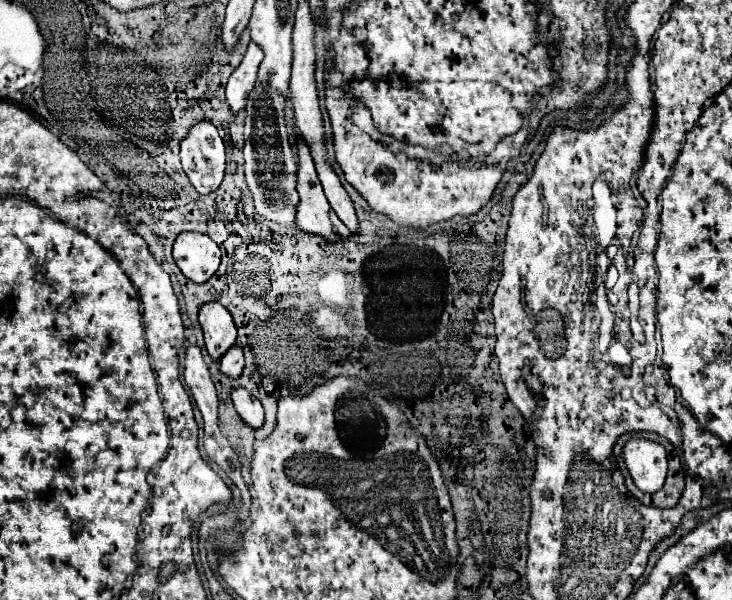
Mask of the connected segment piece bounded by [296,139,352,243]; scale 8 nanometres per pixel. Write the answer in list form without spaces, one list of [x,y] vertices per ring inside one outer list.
[[[298,139],[298,161],[300,161],[300,167],[298,167],[300,205],[298,205],[298,213],[296,213],[296,225],[302,231],[320,235],[330,243],[348,239],[352,233],[330,207],[330,203],[322,191],[314,161],[310,157],[310,149],[300,139]]]

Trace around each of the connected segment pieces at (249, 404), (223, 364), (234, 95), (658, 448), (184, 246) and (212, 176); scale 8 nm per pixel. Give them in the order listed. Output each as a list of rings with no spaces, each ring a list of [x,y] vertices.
[[[238,387],[232,391],[232,401],[234,407],[238,411],[238,415],[242,417],[244,423],[248,423],[250,427],[258,429],[264,423],[264,407],[262,403],[250,395],[250,391],[246,391],[244,387]]]
[[[234,345],[228,349],[228,353],[220,359],[220,371],[228,377],[236,379],[244,369],[244,351],[240,345]]]
[[[250,43],[244,61],[232,73],[232,77],[226,85],[226,101],[228,101],[234,115],[238,115],[246,107],[246,99],[248,99],[248,93],[252,91],[252,87],[254,87],[256,71],[258,71],[262,57],[264,57],[264,53],[260,51],[260,47],[256,47],[256,43]]]
[[[632,439],[624,447],[626,467],[638,489],[654,493],[666,479],[666,451],[662,445],[646,439]]]
[[[180,233],[174,241],[174,261],[194,283],[206,283],[220,265],[220,247],[204,233]]]
[[[208,121],[196,123],[180,145],[182,169],[200,195],[216,191],[224,179],[224,143]]]

